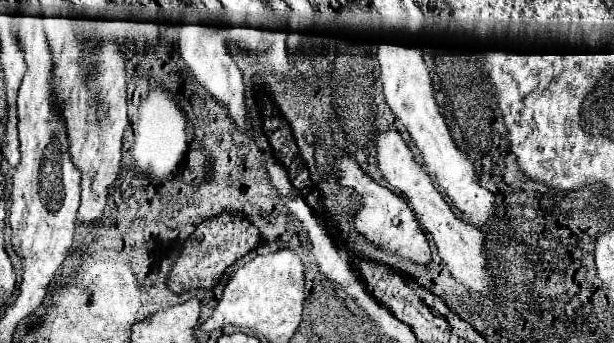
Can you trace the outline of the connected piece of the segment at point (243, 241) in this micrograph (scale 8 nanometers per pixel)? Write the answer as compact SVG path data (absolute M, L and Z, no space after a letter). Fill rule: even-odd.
M219 215L213 219L207 219L201 223L195 233L185 241L181 257L173 263L169 275L167 275L167 287L175 295L191 291L191 289L213 289L223 273L243 255L247 255L251 249L255 249L259 243L259 231L253 227L247 219L241 215Z

